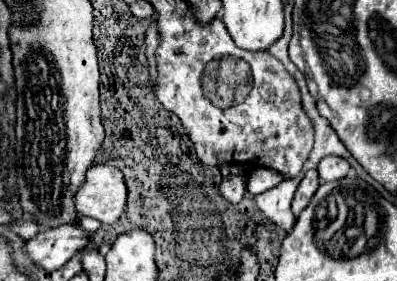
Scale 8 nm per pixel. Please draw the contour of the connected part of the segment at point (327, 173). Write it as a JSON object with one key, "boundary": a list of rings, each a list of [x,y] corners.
{"boundary":[[[326,156],[318,164],[318,174],[320,174],[322,182],[340,180],[348,174],[348,170],[350,170],[350,164],[344,158],[336,158],[336,156]]]}

